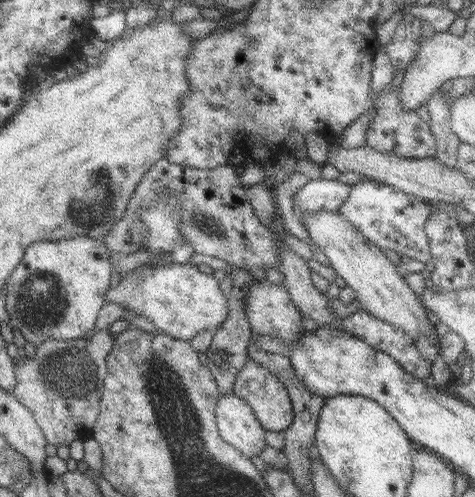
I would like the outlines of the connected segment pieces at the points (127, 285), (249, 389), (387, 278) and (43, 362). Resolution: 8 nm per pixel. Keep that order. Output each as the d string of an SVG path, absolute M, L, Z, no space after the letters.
M153 263L127 273L118 286L108 287L108 302L133 310L135 314L146 316L158 332L171 337L190 341L196 333L212 331L225 321L228 314L227 302L216 278L198 269L197 265Z
M249 360L240 369L233 384L233 393L250 405L256 418L263 425L264 430L285 433L290 424L292 424L295 414L286 387L278 380L275 374L260 366L257 362Z
M338 211L305 214L300 218L308 232L310 244L321 250L329 260L329 265L337 272L339 282L355 290L356 298L360 301L360 308L410 333L414 340L420 335L429 336L434 342L438 334L435 325L427 317L428 310L414 294L397 271L395 264L386 257L386 253L356 228L345 216Z
M102 329L89 339L50 338L36 346L34 359L18 356L22 362L15 365L17 385L13 393L30 409L47 444L70 446L77 439L93 437L92 428L99 417L103 386L109 373L107 356L115 337L108 329Z

